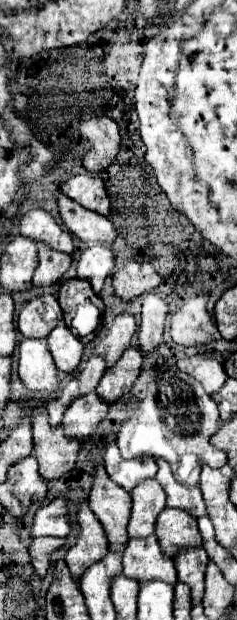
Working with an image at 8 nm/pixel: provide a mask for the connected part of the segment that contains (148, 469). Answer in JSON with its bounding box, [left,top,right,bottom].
[104,444,158,492]

